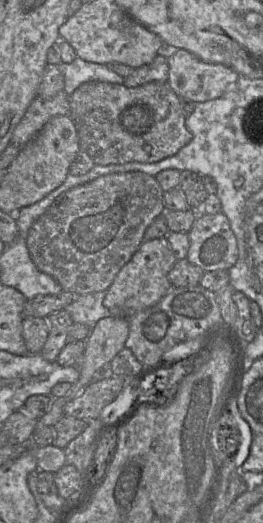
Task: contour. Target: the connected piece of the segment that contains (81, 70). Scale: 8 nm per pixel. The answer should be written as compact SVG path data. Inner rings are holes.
M76 57L71 63L61 62L58 65L64 76L64 91L70 96L81 84L89 81L101 81L123 84L124 77L115 73L105 64L88 62Z

